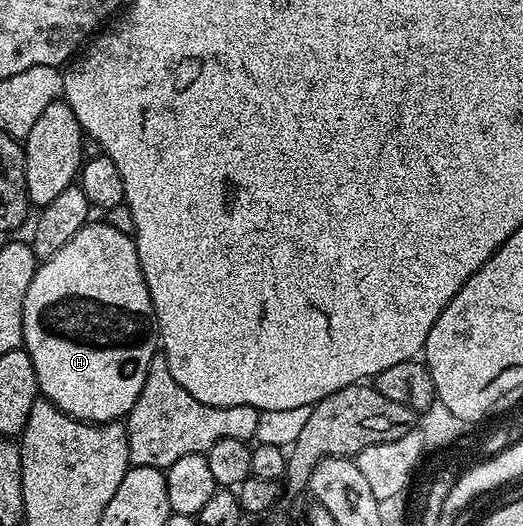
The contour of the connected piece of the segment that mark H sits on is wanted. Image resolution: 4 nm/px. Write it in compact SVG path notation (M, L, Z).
M107 220L95 221L83 225L78 231L78 235L74 235L74 239L70 239L70 243L61 247L48 261L37 264L34 279L30 279L30 288L26 290L26 303L22 303L23 348L28 350L30 359L34 363L34 375L38 379L38 393L43 400L59 407L74 421L116 423L127 418L142 391L142 383L146 383L146 371L150 367L150 359L154 359L154 355L158 351L158 330L154 303L150 299L150 291L146 287L146 279L142 275L135 240L127 233L114 231L114 227L110 227Z

